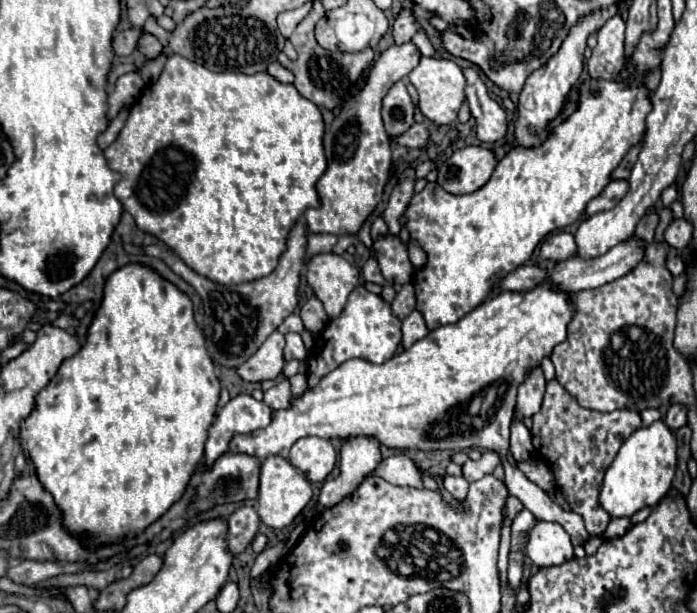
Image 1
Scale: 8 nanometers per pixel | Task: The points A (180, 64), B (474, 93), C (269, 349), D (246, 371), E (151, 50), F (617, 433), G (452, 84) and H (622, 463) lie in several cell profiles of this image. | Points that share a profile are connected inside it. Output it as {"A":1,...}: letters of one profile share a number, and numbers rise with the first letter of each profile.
{"A":1,"B":2,"C":3,"D":3,"E":4,"F":5,"G":6,"H":7}

